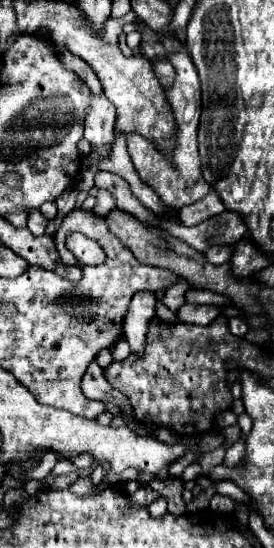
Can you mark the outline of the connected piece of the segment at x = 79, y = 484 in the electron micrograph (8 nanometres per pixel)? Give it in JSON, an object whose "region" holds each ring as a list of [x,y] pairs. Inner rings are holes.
{"region":[[[78,479],[72,487],[70,487],[72,493],[78,493],[78,495],[96,495],[96,485],[90,481],[90,479]]]}

